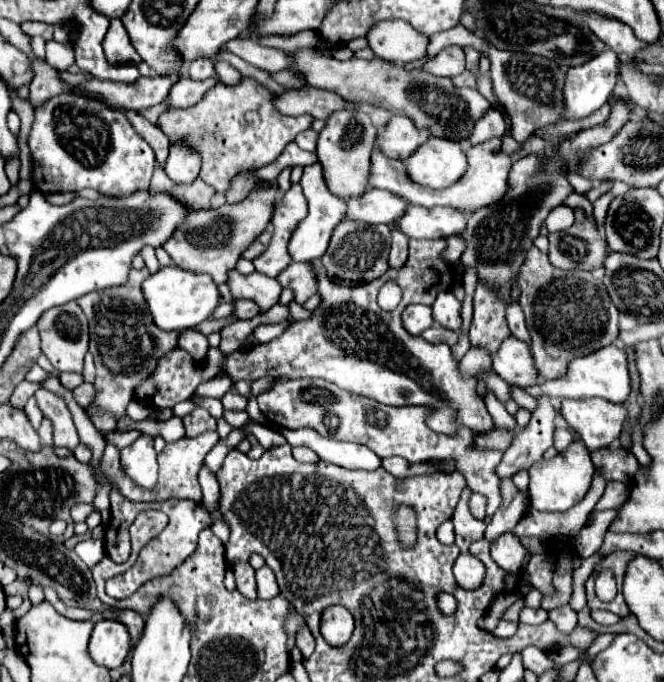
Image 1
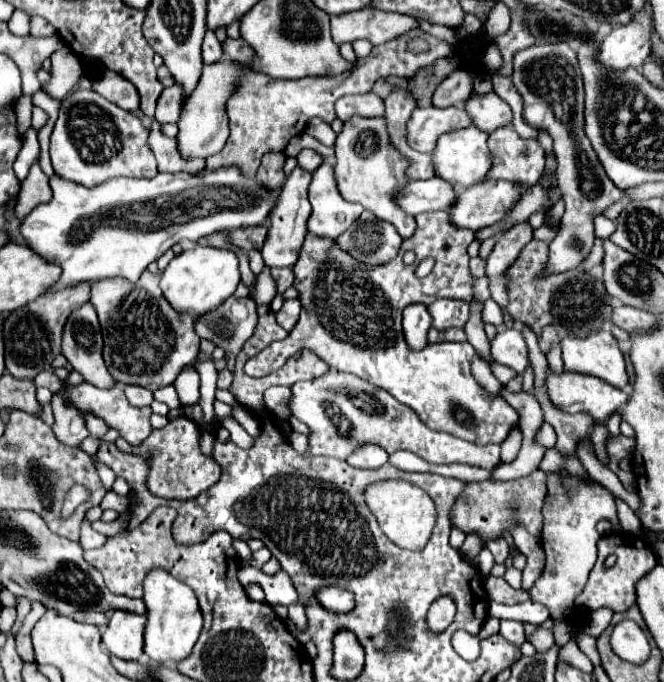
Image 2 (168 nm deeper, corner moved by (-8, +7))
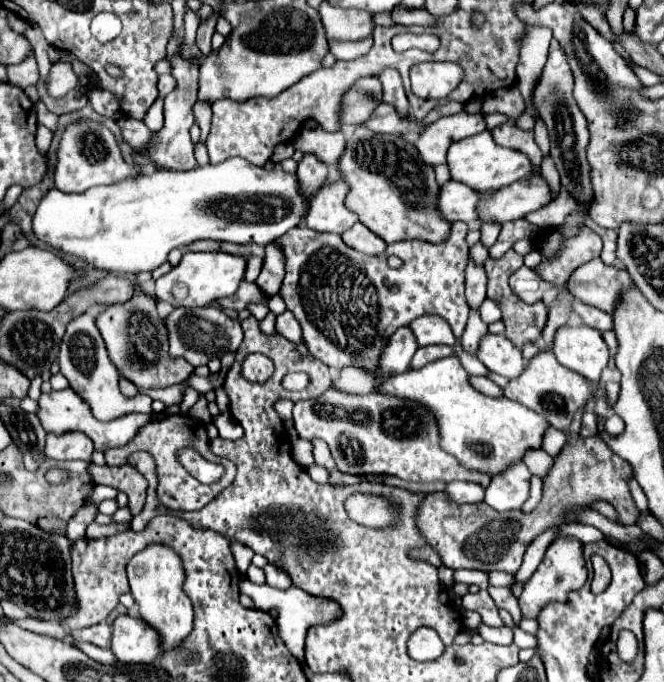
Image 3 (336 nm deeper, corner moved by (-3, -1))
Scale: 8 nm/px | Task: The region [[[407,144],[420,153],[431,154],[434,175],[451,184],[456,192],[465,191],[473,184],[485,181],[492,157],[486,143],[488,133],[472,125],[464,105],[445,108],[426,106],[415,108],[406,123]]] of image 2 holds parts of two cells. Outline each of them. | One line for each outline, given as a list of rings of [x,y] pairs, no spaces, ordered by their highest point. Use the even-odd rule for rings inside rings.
[[[464,105],[445,108],[426,106],[415,108],[406,123],[407,144],[420,153],[431,154],[441,134],[471,126]]]
[[[473,125],[441,134],[431,155],[435,177],[450,183],[456,192],[465,191],[473,184],[485,181],[488,169],[492,165],[492,157],[486,143],[487,138],[488,133],[481,132]]]

